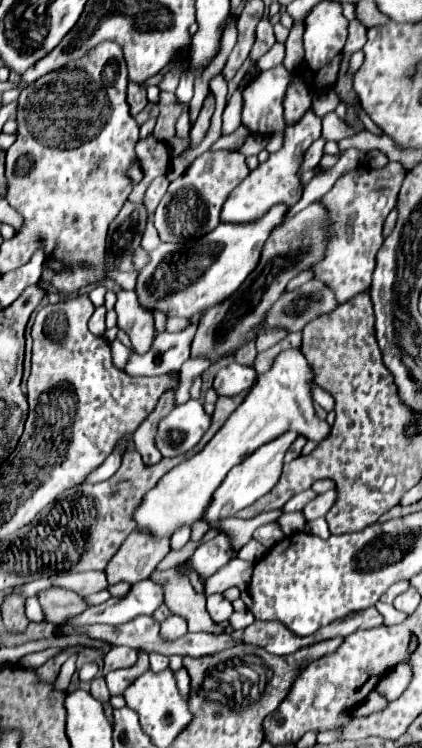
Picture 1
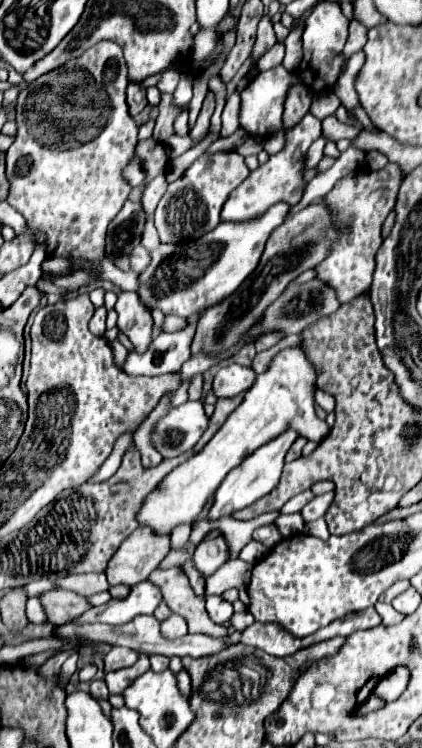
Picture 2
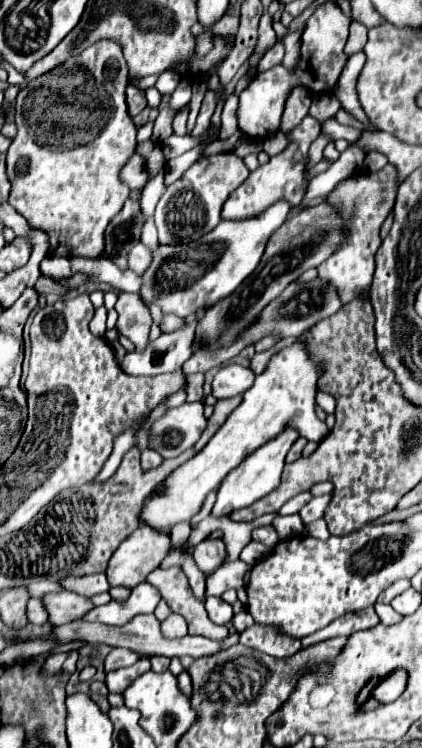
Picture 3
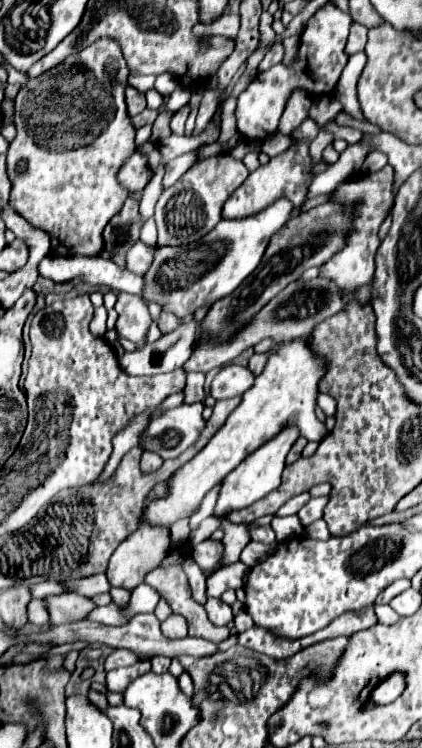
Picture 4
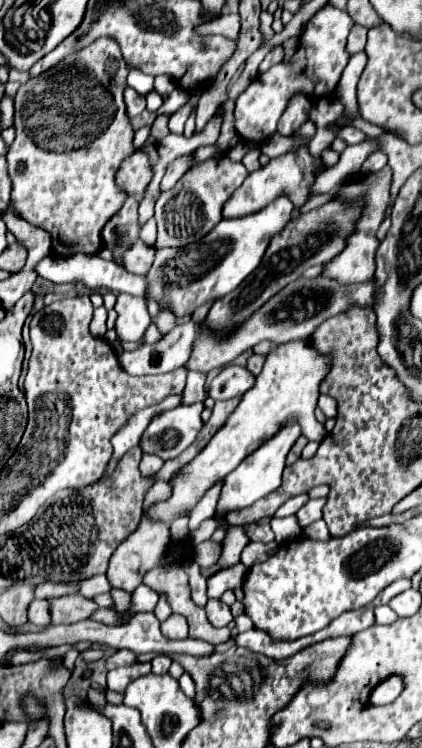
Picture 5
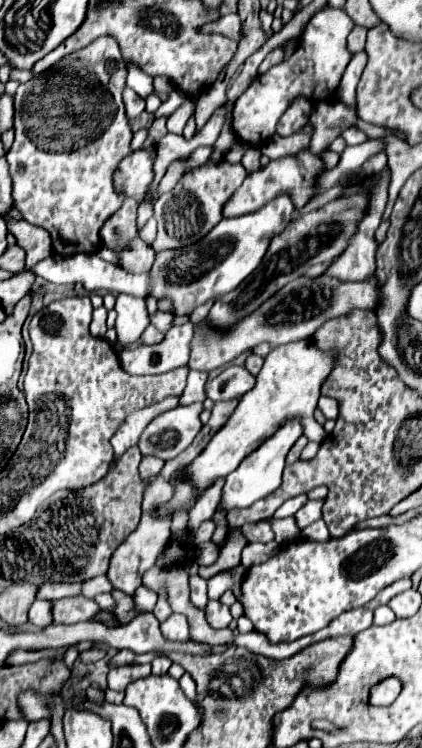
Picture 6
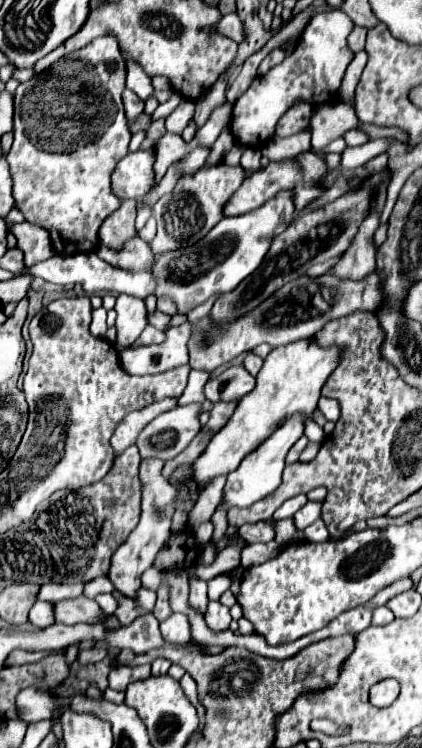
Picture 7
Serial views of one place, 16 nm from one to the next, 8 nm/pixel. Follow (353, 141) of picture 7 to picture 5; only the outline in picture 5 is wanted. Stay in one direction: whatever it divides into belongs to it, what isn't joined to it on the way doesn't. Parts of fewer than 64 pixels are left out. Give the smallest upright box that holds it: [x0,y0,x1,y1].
[338,128,366,144]

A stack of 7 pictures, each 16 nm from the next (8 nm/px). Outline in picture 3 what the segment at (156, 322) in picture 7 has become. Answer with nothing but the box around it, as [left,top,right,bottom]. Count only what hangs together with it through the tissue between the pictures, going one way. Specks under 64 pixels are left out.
[160,314,184,332]

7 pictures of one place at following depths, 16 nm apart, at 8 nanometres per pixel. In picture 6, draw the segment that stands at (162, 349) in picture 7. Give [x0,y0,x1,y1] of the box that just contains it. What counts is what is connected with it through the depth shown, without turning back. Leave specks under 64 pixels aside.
[120,322,192,374]

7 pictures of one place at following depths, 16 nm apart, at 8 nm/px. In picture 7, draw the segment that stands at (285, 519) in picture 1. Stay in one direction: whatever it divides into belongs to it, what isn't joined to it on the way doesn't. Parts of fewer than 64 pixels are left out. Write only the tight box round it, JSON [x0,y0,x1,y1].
[274,518,296,546]

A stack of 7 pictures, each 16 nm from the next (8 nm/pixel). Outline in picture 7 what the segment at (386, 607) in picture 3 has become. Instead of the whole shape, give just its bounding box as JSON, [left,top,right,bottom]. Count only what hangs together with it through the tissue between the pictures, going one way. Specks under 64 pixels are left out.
[372,606,394,626]

